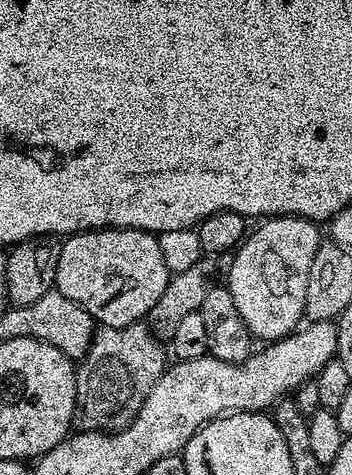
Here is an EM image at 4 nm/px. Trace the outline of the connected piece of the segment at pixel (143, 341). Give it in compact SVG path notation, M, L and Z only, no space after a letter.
M143 321L122 328L97 329L90 348L76 366L76 416L80 430L125 430L138 416L150 388L164 375L166 350Z

